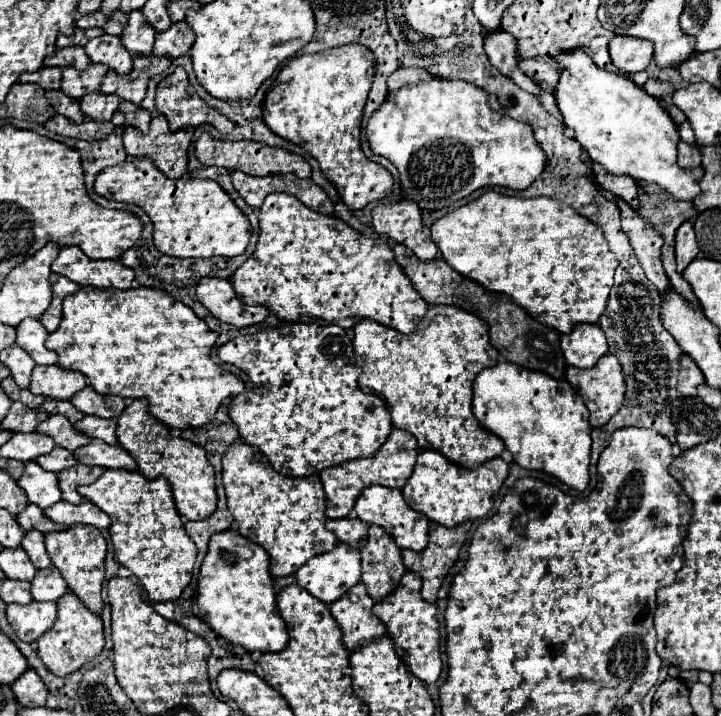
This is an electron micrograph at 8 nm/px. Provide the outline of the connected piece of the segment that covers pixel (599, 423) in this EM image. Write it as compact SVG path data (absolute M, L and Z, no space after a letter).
M604 355L598 365L590 369L568 367L566 381L584 399L592 427L604 427L624 403L626 385L622 367L614 355Z

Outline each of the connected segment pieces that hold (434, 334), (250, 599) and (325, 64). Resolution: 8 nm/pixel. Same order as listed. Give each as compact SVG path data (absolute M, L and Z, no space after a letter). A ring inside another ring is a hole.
M447 305L430 306L414 333L404 335L396 329L388 329L374 321L360 321L354 327L354 357L356 365L362 369L358 385L362 391L372 391L380 395L392 415L392 425L412 433L420 449L436 449L444 453L448 461L464 467L476 469L492 457L500 457L504 443L494 433L482 429L472 413L472 383L476 375L498 363L498 351L492 347L488 337L486 321L476 315Z
M236 529L216 533L210 539L208 553L202 561L196 591L198 617L220 637L234 645L242 645L246 651L280 651L288 643L288 631L284 619L276 607L276 593L270 575L268 553L240 535ZM236 545L248 545L254 555L250 559L240 559L236 555Z
M346 45L320 55L296 57L278 73L278 87L264 99L264 123L270 131L310 153L352 211L388 197L394 183L390 171L366 159L360 149L362 109L372 87L374 71L374 53L362 45Z

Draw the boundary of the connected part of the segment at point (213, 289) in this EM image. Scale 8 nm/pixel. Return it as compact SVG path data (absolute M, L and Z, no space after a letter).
M204 277L196 287L196 297L216 319L234 327L258 325L268 317L266 307L244 305L232 289L232 283L226 279Z

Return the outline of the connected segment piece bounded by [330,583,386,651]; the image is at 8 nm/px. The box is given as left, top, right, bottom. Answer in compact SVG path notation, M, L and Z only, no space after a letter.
M362 583L354 585L348 593L344 593L344 597L332 603L330 613L342 631L342 643L348 647L348 651L358 649L362 641L386 635L382 621L372 615L372 605L374 599L366 593L366 587Z

